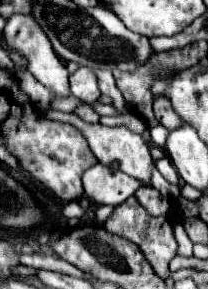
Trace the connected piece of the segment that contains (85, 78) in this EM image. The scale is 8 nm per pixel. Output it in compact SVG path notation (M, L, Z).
M79 66L75 74L69 76L69 86L71 86L71 94L77 96L79 100L83 100L85 104L91 104L95 108L97 114L107 114L107 116L115 116L119 114L115 110L115 106L105 106L105 104L99 104L99 86L97 86L97 76L91 68L83 68Z

